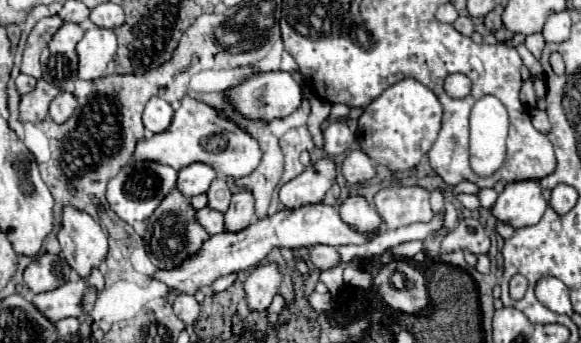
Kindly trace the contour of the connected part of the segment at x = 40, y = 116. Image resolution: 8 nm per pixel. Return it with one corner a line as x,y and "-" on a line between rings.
39,79
37,81
37,87
35,91
27,93
21,97
21,119
23,121
31,121
31,123
39,123
47,117
47,111
49,111
49,103
51,99
59,93
59,87
47,83
45,79

